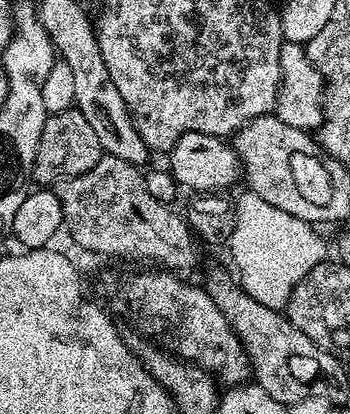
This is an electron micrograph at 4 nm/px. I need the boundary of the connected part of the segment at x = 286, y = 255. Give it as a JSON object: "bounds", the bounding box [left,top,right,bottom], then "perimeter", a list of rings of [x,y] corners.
{"bounds":[228,190,328,312],"perimeter":[[[252,190],[243,192],[234,203],[234,228],[228,244],[234,258],[233,270],[253,299],[260,301],[260,305],[268,305],[268,309],[281,312],[292,297],[292,289],[327,258],[328,243],[314,232],[317,230],[311,224],[300,221],[300,217],[292,217],[292,213],[284,213],[284,209],[268,205],[264,197]]]}

